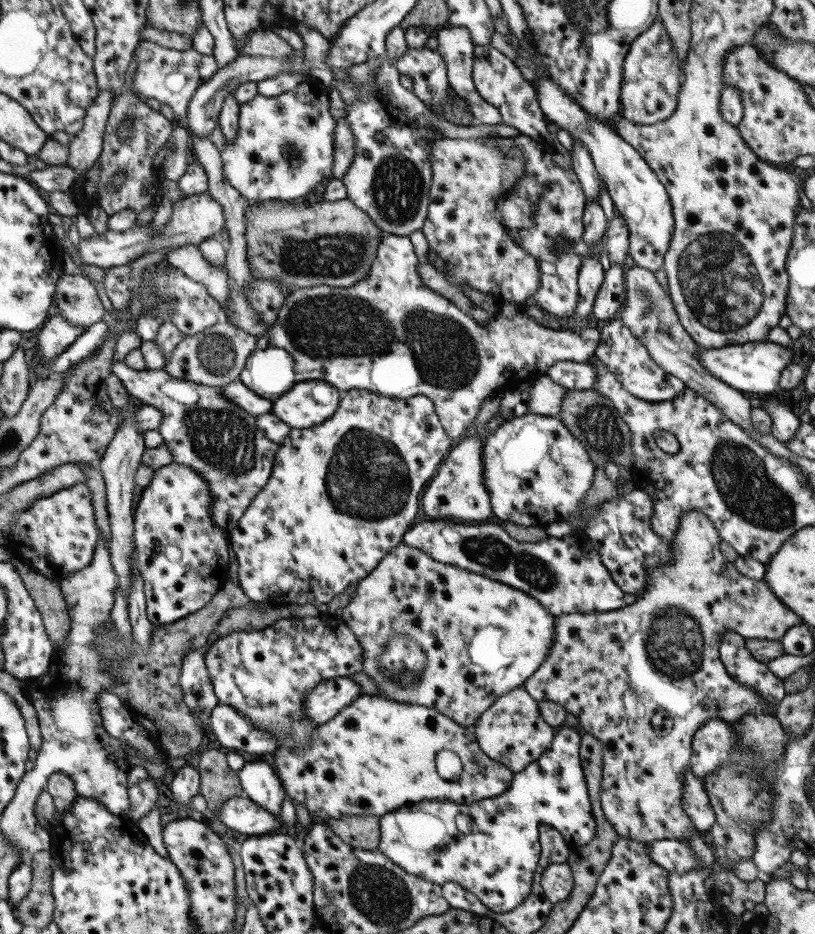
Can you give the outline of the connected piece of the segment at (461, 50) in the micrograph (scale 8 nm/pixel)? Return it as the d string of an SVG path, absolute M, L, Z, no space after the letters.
M446 25L435 32L434 38L437 40L436 51L439 53L439 56L443 58L443 62L445 62L447 82L449 82L451 89L466 101L474 122L481 124L503 123L497 109L493 108L493 106L489 105L485 100L481 99L481 96L479 96L479 93L475 90L472 82L474 46L473 41L471 41L471 37L469 37L469 30L463 26L449 27Z

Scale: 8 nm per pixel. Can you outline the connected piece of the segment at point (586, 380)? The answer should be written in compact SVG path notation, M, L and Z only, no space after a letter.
M566 361L555 364L545 376L568 390L590 390L598 380L596 371L590 364Z

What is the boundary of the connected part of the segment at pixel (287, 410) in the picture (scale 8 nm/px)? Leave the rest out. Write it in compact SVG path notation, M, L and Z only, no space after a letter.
M303 381L273 401L271 413L289 429L312 428L337 410L339 400L338 393L329 384Z

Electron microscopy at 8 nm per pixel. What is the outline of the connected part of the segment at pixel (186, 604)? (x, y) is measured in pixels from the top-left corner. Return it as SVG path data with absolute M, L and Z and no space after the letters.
M171 462L153 471L147 486L137 490L139 502L133 514L134 562L143 579L145 612L151 625L165 625L189 614L197 612L212 599L213 592L207 594L213 578L223 578L228 570L228 538L209 518L210 502L207 484L195 470Z

